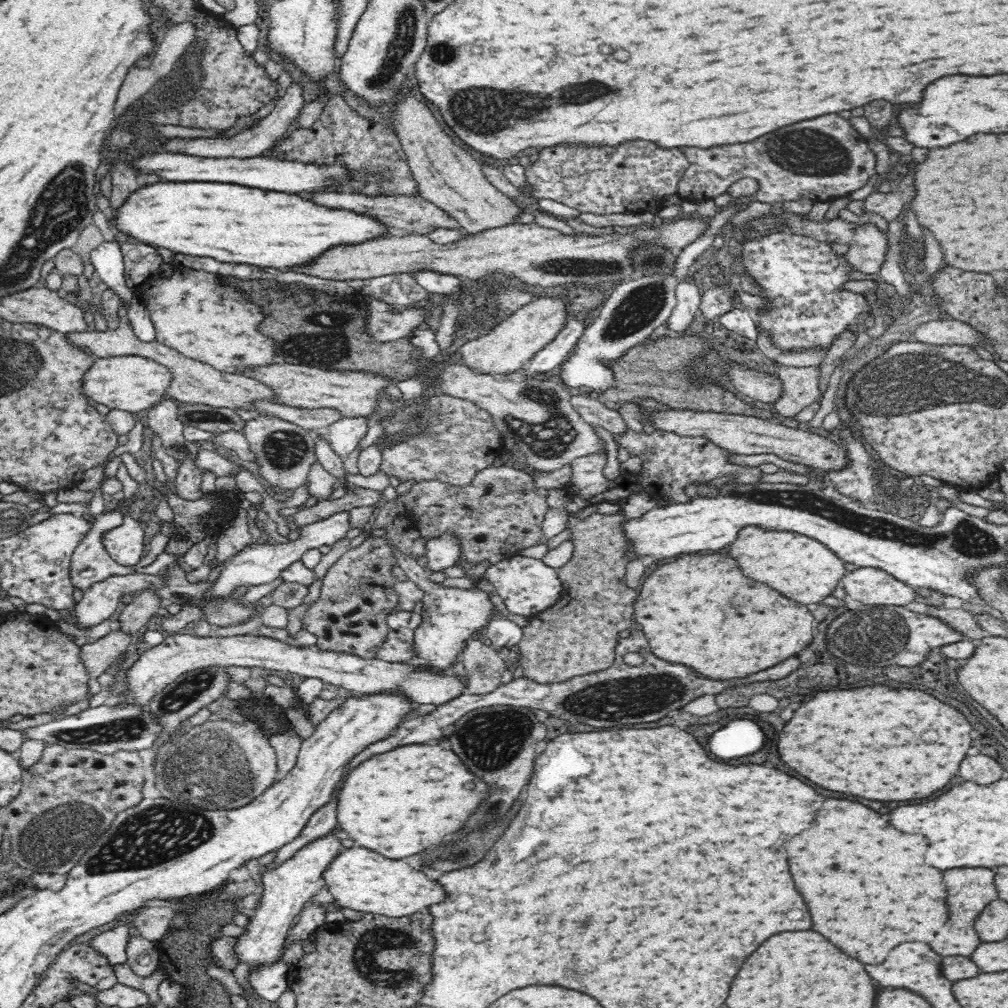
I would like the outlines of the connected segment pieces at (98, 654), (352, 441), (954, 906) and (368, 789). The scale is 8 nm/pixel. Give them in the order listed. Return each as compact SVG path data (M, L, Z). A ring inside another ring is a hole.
M119 629L110 631L106 636L98 640L88 642L81 646L80 660L88 670L90 682L90 692L88 697L97 695L101 691L100 684L97 682L98 676L120 656L128 651L128 646L132 642L132 635L126 634Z
M354 416L354 418L342 418L334 424L328 425L325 437L332 450L345 459L350 452L356 450L358 443L364 438L368 430L367 416Z
M952 868L944 872L944 884L948 890L948 908L950 908L950 922L946 926L946 934L938 936L938 942L930 942L932 950L940 956L970 956L980 938L974 932L974 922L978 914L996 900L996 886L994 886L994 872L990 868Z
M402 746L362 762L360 768L354 768L345 776L348 778L338 798L338 824L358 846L376 850L392 860L406 858L426 850L428 846L440 844L444 836L464 828L468 816L472 816L482 800L488 798L488 784L480 782L480 778L474 776L452 750L442 750L440 746Z

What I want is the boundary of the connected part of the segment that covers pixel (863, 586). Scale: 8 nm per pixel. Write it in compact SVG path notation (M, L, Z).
M858 567L847 571L842 582L845 591L862 604L878 606L906 606L915 600L916 591L886 571L872 567Z

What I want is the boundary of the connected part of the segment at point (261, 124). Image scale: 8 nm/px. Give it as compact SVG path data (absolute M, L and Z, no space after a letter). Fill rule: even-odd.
M291 82L286 90L286 94L276 102L272 111L249 129L242 129L239 133L229 138L221 136L216 138L174 137L160 144L160 150L202 158L252 158L261 155L266 149L270 149L276 144L277 140L283 138L295 126L296 122L294 120L296 120L296 116L302 110L303 104L302 84Z

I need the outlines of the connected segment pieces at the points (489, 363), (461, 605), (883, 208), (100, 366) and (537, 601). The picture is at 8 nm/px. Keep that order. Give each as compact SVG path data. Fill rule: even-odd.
M540 296L536 300L529 301L516 312L507 315L489 334L481 338L470 340L464 346L460 346L457 355L461 357L461 364L471 368L476 373L504 377L516 370L522 370L529 360L544 346L547 346L556 338L560 330L568 320L568 304L561 297Z
M394 549L393 555L399 567L406 573L409 580L425 592L423 599L423 610L420 614L420 626L414 632L414 651L416 651L416 663L426 665L432 671L449 672L455 662L460 662L459 656L463 646L470 636L484 634L487 622L495 617L492 615L494 606L490 603L490 593L483 591L479 586L475 591L455 587L439 587L428 579L430 572L422 569L416 559L408 555L400 554Z
M906 176L900 186L898 186L898 192L889 191L887 193L873 192L864 200L862 206L863 213L876 213L882 218L888 220L888 223L892 222L898 212L912 200L914 196L914 180L910 176Z
M113 356L97 358L84 373L83 393L98 404L108 406L110 410L125 410L135 413L158 404L170 386L172 373L163 364L142 356Z
M517 555L490 565L483 574L486 582L502 598L506 610L512 614L530 617L560 600L562 585L557 569L549 567L540 559Z

